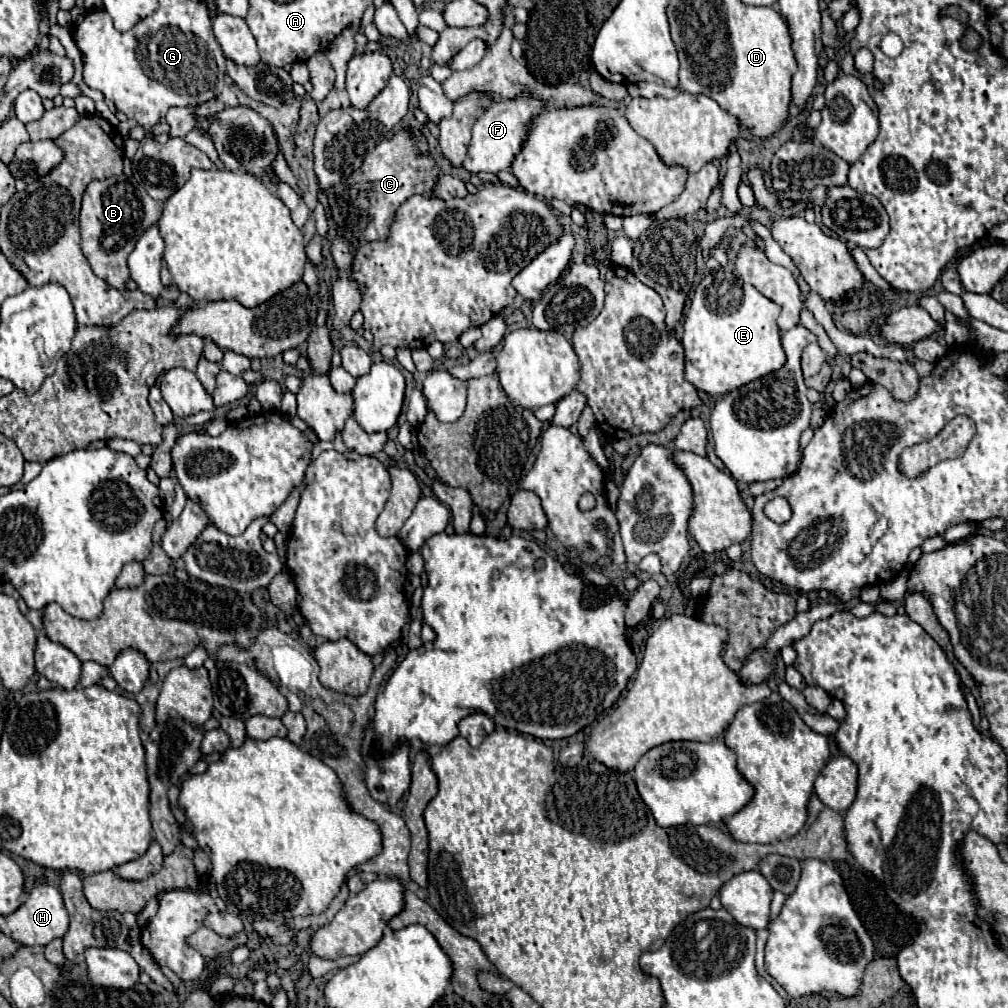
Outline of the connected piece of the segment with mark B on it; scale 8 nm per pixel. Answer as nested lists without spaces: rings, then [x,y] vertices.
[[[125,175],[89,183],[83,195],[79,223],[81,223],[81,239],[83,239],[81,249],[93,273],[105,279],[109,285],[117,289],[125,289],[125,281],[129,279],[127,257],[133,251],[137,239],[145,233],[145,227],[157,223],[161,211],[163,207],[159,205],[159,201],[151,199],[141,185],[131,183]]]

